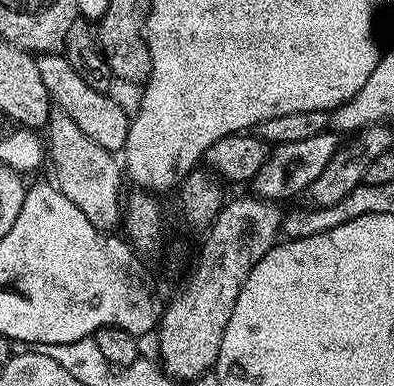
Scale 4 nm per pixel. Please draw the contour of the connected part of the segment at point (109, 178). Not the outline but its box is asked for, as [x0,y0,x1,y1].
[45,110,125,232]

